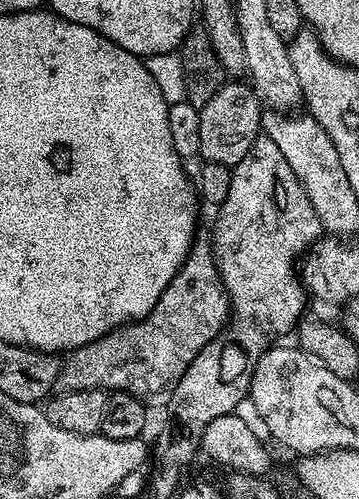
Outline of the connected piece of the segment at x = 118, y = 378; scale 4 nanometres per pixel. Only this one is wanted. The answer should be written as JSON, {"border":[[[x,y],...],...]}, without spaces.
{"border":[[[196,241],[181,265],[179,272],[169,281],[165,293],[153,305],[149,314],[138,321],[125,323],[116,331],[103,335],[95,343],[86,343],[66,356],[59,371],[58,386],[63,391],[105,391],[108,393],[126,393],[135,395],[144,401],[155,401],[158,395],[166,396],[175,390],[175,386],[191,365],[193,359],[228,326],[231,315],[231,301],[227,290],[223,288],[223,278],[219,276],[219,267],[215,264],[215,252],[210,242]]]}

